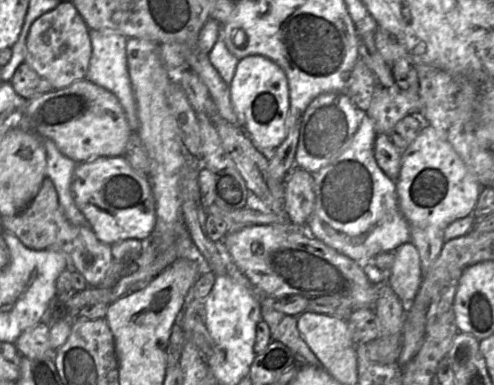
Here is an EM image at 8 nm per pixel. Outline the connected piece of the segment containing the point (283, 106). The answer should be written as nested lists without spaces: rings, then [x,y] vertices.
[[[251,55],[239,60],[230,84],[230,98],[239,125],[266,157],[285,139],[289,113],[289,88],[284,71],[272,60]]]

